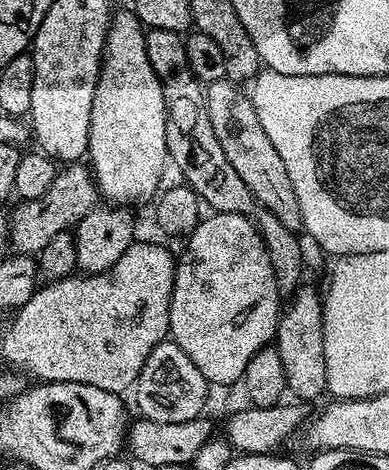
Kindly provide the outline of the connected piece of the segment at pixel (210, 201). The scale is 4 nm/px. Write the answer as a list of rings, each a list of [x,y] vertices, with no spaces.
[[[166,28],[148,30],[144,35],[146,48],[150,56],[150,68],[162,82],[162,96],[166,104],[166,148],[171,165],[180,169],[183,181],[200,197],[201,203],[209,211],[218,214],[241,214],[249,218],[256,226],[256,231],[266,244],[266,252],[270,252],[270,264],[274,264],[274,276],[278,280],[281,295],[290,296],[302,285],[306,267],[302,262],[301,249],[298,248],[297,231],[286,228],[274,212],[256,203],[256,198],[246,188],[242,176],[234,172],[230,160],[222,152],[222,144],[218,144],[218,136],[214,136],[214,128],[210,124],[208,99],[202,83],[190,72],[189,61],[186,60],[184,38],[180,34],[170,32]]]

